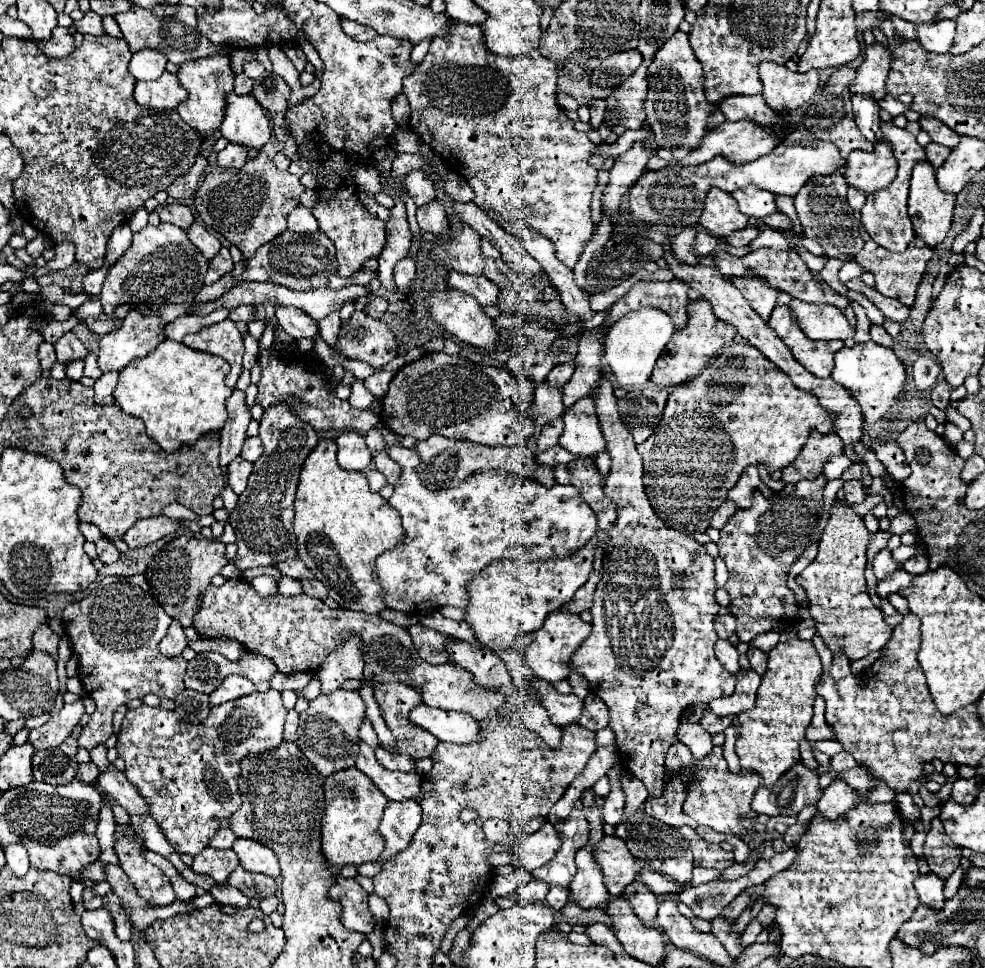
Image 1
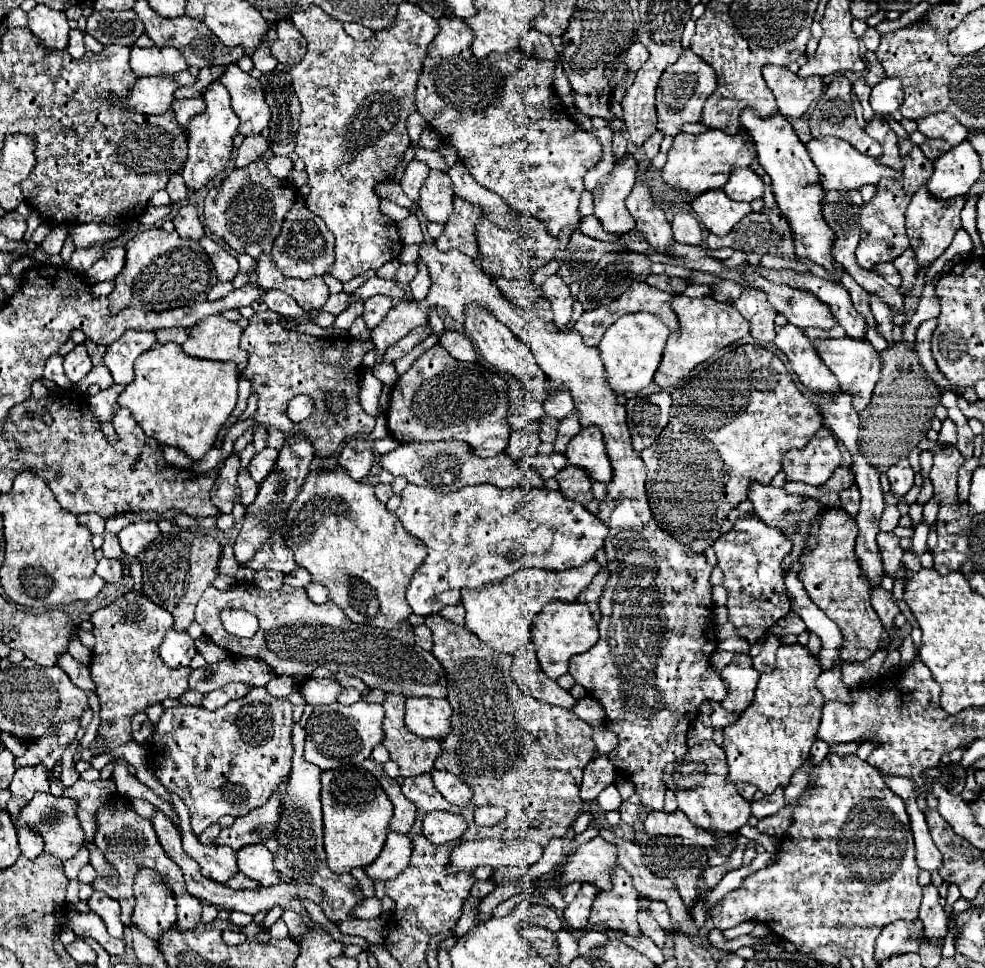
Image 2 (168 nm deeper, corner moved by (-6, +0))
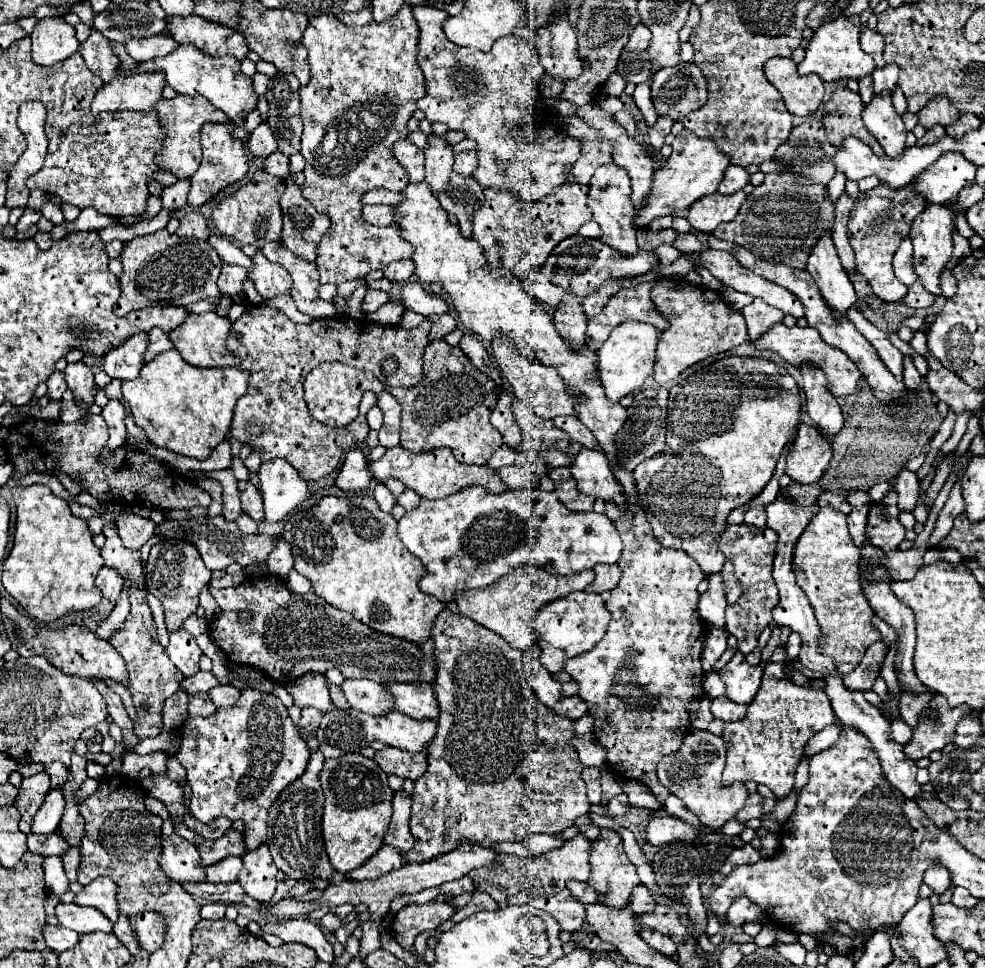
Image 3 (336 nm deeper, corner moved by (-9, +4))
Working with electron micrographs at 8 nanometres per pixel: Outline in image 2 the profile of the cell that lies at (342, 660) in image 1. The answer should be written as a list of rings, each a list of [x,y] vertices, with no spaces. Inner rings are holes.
[[[306,678],[300,686],[300,694],[306,704],[312,706],[322,706],[322,704],[332,704],[336,702],[338,694],[342,688],[328,678]]]

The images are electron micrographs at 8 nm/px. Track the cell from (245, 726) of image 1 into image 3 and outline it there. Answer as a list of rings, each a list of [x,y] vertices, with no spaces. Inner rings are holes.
[[[249,688],[241,692],[241,698],[233,706],[217,708],[211,716],[187,716],[177,734],[181,738],[181,746],[175,758],[187,770],[187,784],[191,786],[189,800],[195,804],[195,818],[203,824],[217,816],[225,816],[229,820],[241,818],[247,826],[251,826],[251,850],[263,844],[267,838],[267,812],[273,800],[287,784],[305,772],[309,760],[309,748],[297,734],[281,700],[269,692]]]

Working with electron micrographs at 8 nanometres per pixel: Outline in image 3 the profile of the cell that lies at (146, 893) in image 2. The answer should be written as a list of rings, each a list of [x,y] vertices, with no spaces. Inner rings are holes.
[[[143,912],[135,916],[135,934],[139,940],[139,946],[145,952],[155,952],[161,948],[163,938],[165,938],[165,918],[157,912]]]

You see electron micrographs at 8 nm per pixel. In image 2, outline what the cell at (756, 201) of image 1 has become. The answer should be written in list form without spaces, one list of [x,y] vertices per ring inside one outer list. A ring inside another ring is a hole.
[[[736,168],[722,190],[726,192],[728,198],[736,202],[752,202],[762,198],[764,182],[750,168]]]

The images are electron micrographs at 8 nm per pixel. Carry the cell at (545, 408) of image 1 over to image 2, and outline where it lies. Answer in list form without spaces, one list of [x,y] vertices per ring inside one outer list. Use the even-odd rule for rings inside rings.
[[[536,420],[536,422],[526,424],[526,428],[522,428],[520,432],[512,432],[510,434],[510,440],[508,440],[508,446],[504,450],[506,456],[510,456],[512,460],[534,456],[538,444],[540,444],[540,438],[536,436],[538,434],[538,426],[540,424]]]

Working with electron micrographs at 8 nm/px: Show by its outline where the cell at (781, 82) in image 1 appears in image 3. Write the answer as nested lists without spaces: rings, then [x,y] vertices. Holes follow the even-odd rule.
[[[771,58],[765,62],[767,80],[783,96],[793,116],[811,116],[823,100],[823,80],[815,74],[799,76],[791,58]]]

